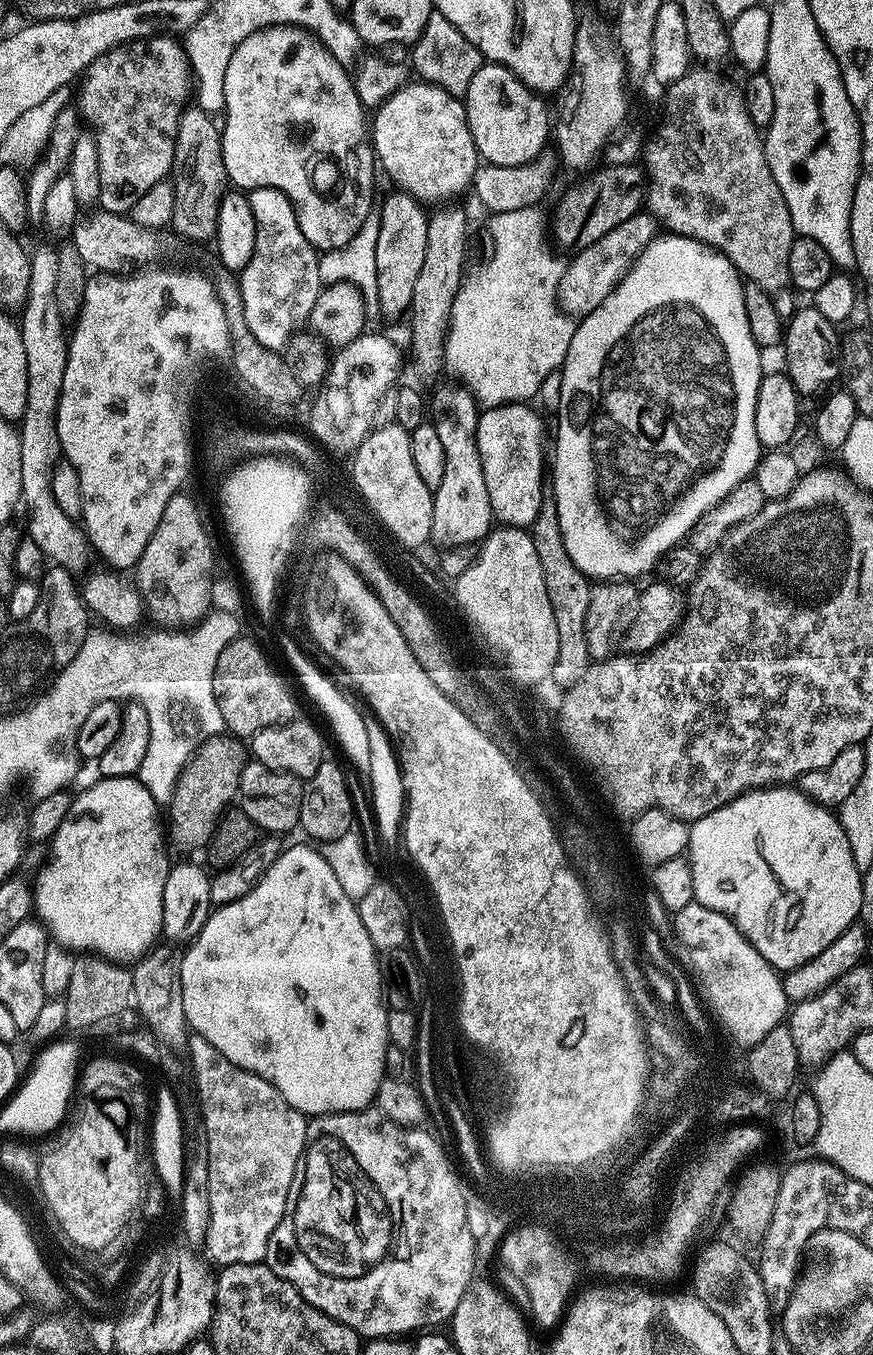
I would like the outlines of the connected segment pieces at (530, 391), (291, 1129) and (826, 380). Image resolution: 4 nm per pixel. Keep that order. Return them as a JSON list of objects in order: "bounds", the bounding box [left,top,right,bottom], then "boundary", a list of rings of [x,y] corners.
[{"bounds":[444,206,577,408],"boundary":[[[533,206],[524,209],[510,210],[509,213],[498,213],[489,215],[488,220],[488,244],[492,249],[488,257],[481,264],[476,264],[467,269],[464,279],[460,281],[460,289],[454,298],[452,313],[448,318],[447,335],[444,342],[444,354],[446,357],[447,371],[452,371],[453,377],[459,378],[467,387],[471,388],[473,395],[484,408],[497,408],[503,404],[518,404],[531,401],[531,396],[540,392],[540,387],[548,380],[548,375],[559,373],[564,367],[564,359],[570,350],[570,340],[576,333],[577,321],[573,319],[560,305],[558,299],[560,294],[560,283],[563,282],[565,261],[560,261],[552,253],[552,244],[548,241],[548,220],[540,206]]]},{"bounds":[186,1035,308,1266],"boundary":[[[189,1035],[186,1051],[192,1062],[196,1092],[200,1095],[198,1110],[204,1119],[206,1142],[210,1146],[210,1220],[203,1251],[216,1266],[261,1263],[270,1234],[274,1234],[278,1222],[284,1217],[290,1182],[294,1182],[296,1167],[304,1152],[308,1120],[304,1113],[290,1106],[290,1102],[286,1102],[266,1078],[234,1066],[234,1062],[218,1054],[206,1038]]]},{"bounds":[782,307,842,394],"boundary":[[[816,307],[798,308],[791,313],[792,321],[790,319],[787,321],[782,353],[784,352],[788,358],[786,375],[791,378],[797,392],[807,394],[841,379],[842,336],[836,333],[839,332],[837,325],[826,319]]]}]

